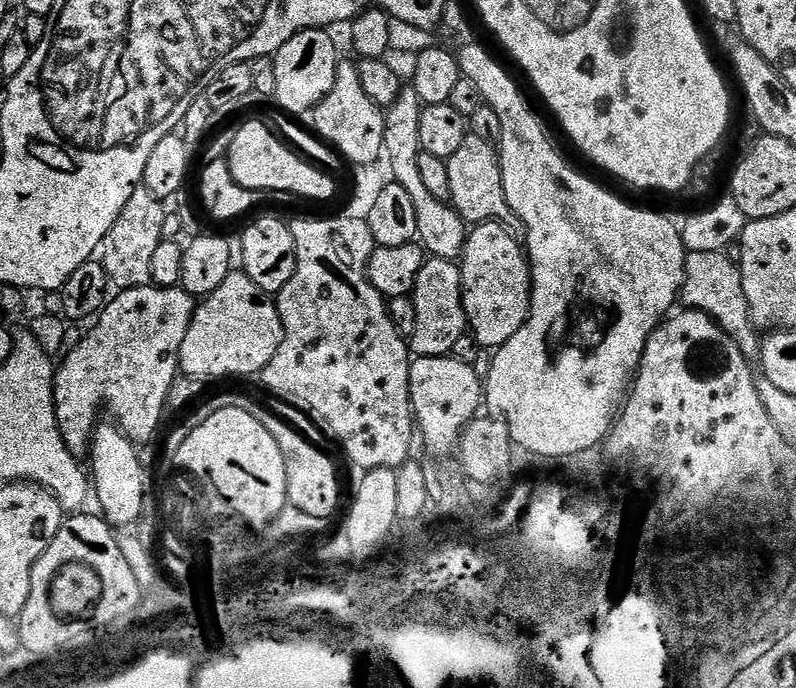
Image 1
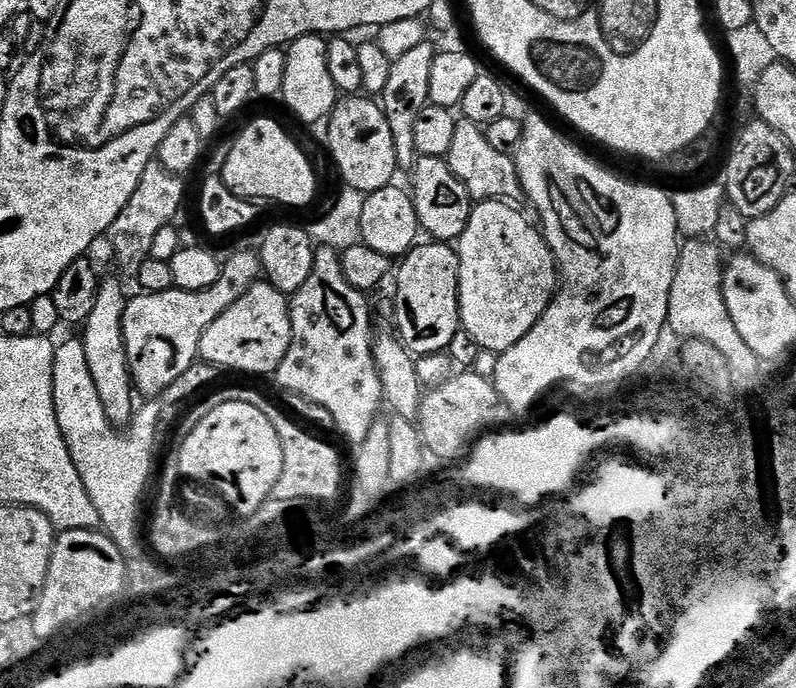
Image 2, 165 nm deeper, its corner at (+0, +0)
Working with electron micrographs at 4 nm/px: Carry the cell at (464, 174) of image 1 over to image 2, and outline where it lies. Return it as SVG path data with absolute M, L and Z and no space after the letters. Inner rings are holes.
M463 118L457 119L454 143L450 146L446 159L450 170L454 170L458 182L462 182L466 190L470 190L473 201L503 200L514 208L525 207L524 187L518 178L515 159L494 150L494 146L486 142L486 134L481 125Z

